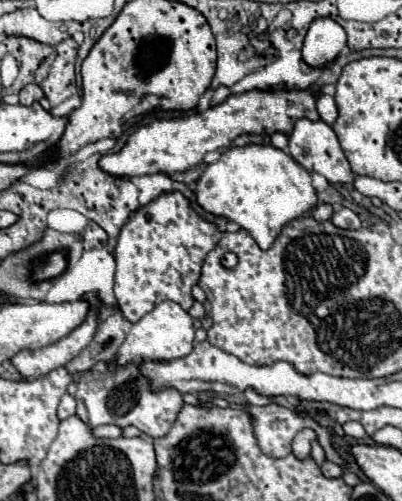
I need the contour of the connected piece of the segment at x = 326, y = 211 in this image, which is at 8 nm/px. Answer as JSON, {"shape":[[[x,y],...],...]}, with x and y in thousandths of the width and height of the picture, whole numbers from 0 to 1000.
{"shape":[[[796,407],[796,411],[786,411],[786,415],[776,419],[776,435],[781,435],[781,439],[791,439],[791,443],[821,439],[821,435],[826,435],[826,427],[831,427],[826,407]]]}

